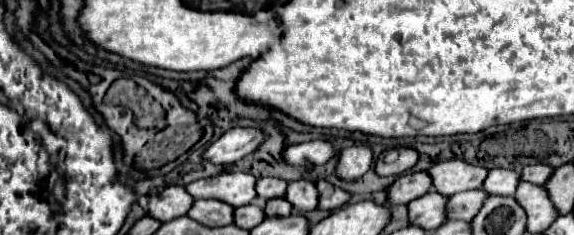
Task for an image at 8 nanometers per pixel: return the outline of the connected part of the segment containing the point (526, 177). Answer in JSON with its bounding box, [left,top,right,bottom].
[522,163,554,185]

